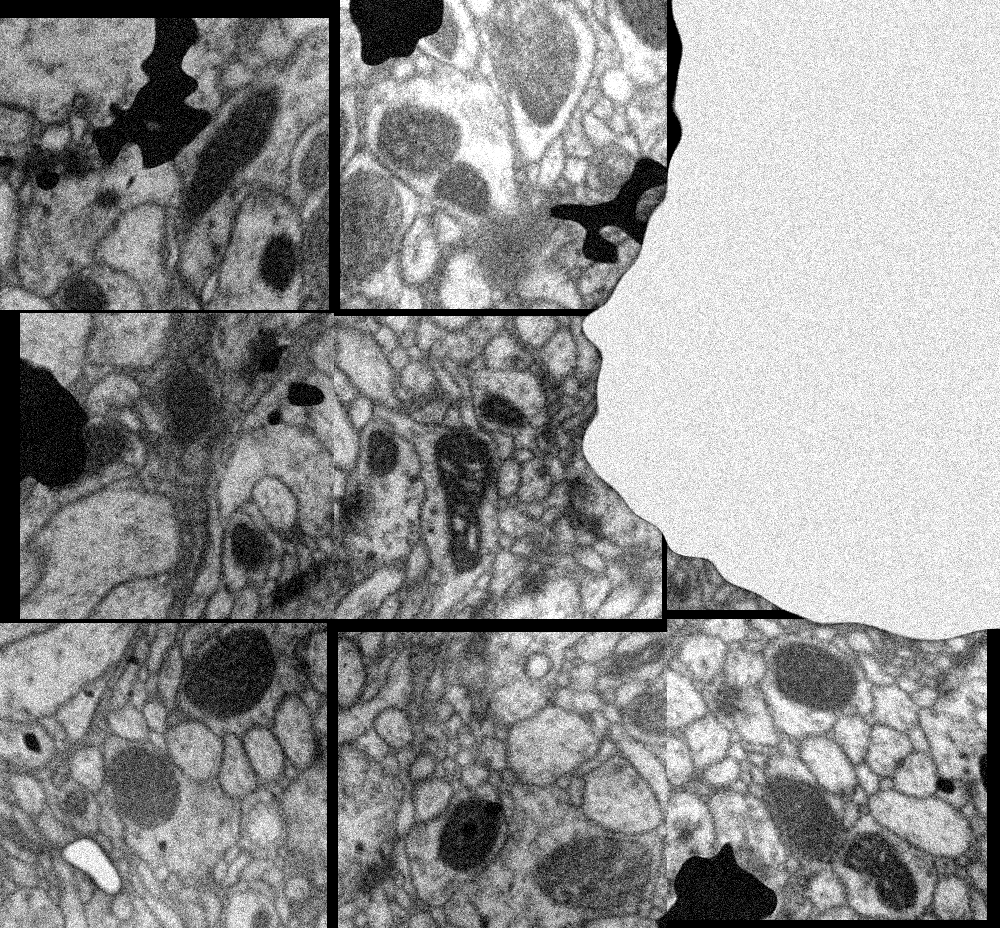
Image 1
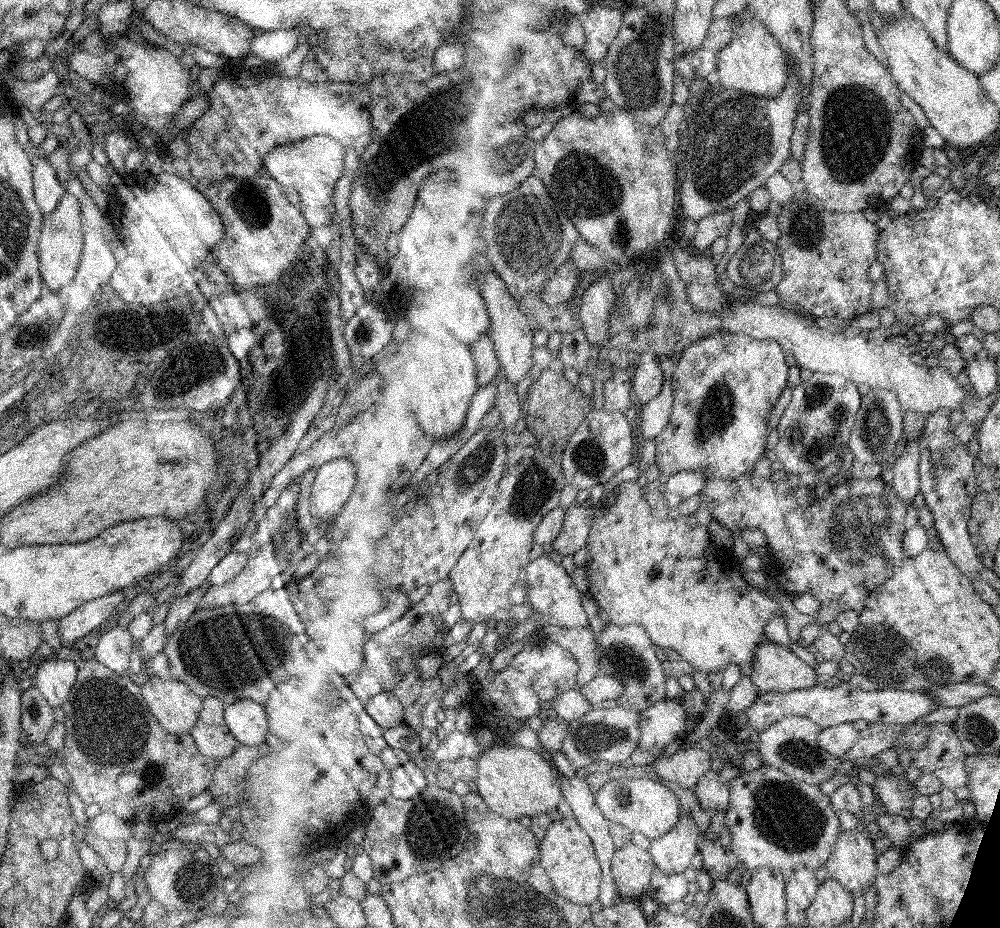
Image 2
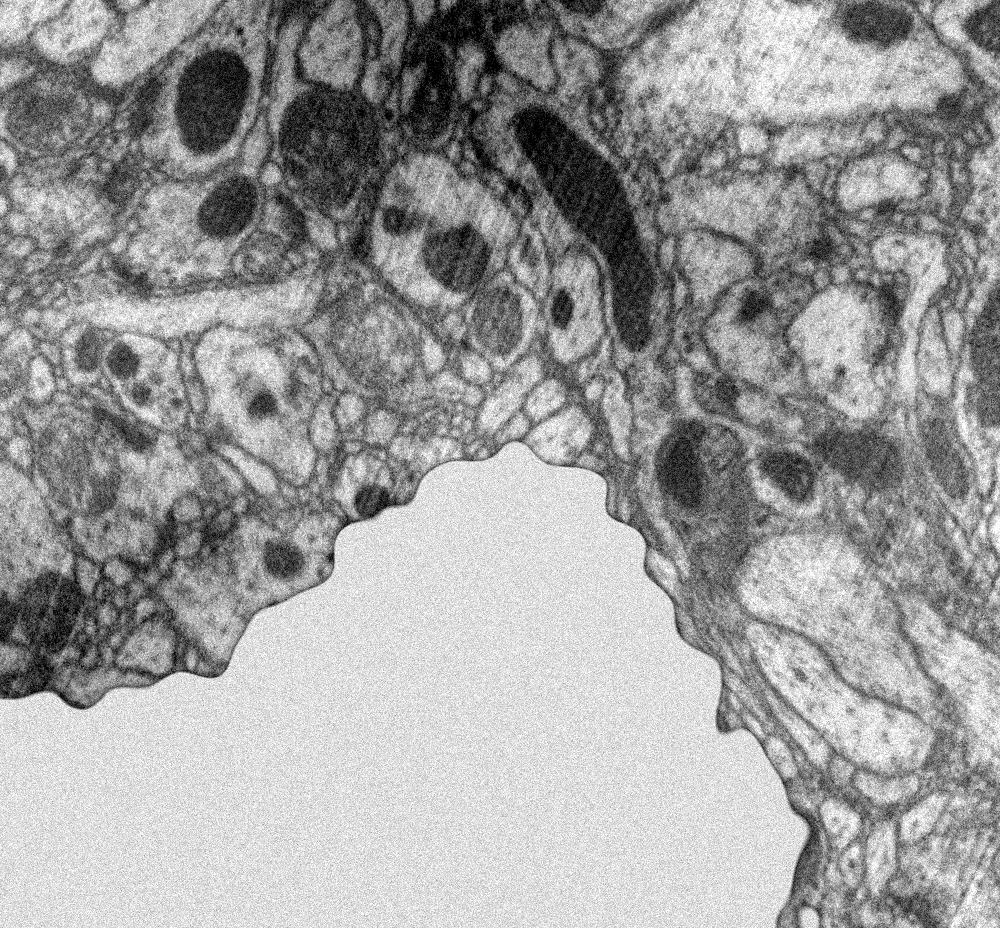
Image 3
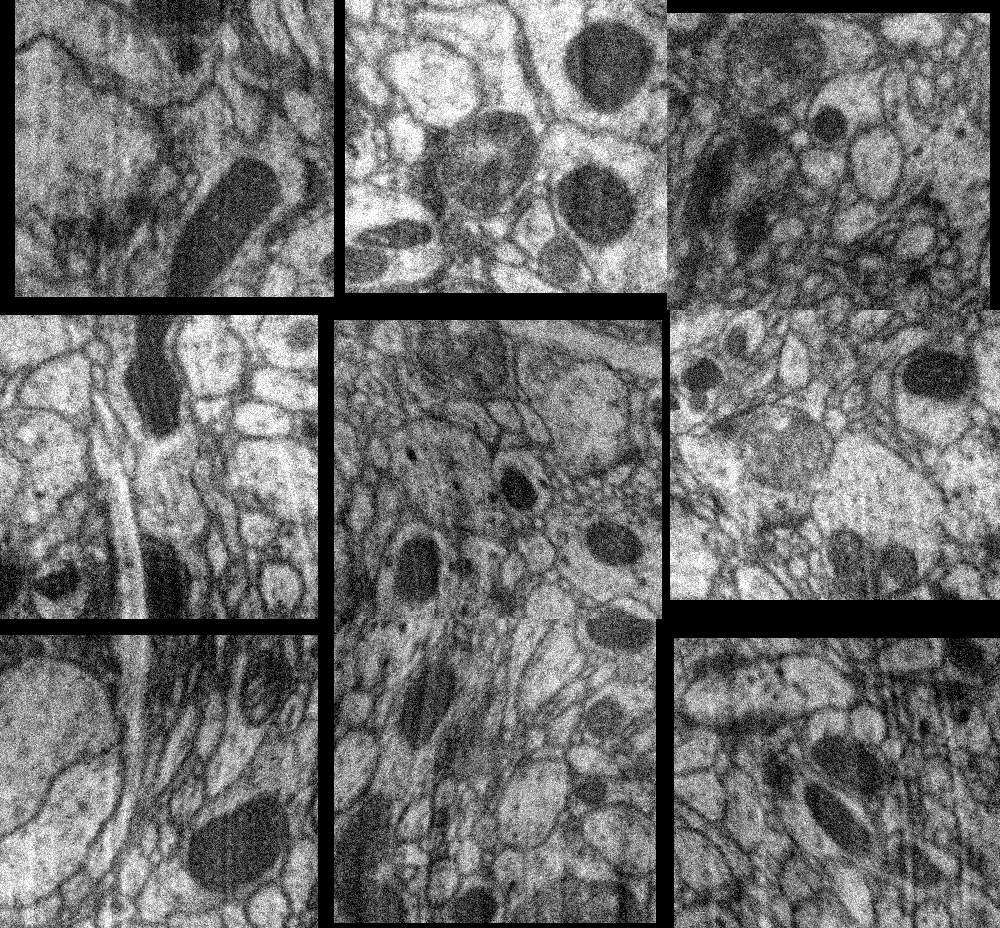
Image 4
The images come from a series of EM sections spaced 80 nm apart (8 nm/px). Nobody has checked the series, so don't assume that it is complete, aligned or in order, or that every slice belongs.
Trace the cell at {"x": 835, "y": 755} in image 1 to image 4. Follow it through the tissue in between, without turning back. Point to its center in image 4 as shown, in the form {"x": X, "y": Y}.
{"x": 849, "y": 886}

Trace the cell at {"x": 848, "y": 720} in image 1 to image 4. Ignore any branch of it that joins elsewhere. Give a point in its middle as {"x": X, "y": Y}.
{"x": 896, "y": 926}

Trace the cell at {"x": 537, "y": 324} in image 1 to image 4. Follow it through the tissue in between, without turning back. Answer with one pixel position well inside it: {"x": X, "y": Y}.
{"x": 505, "y": 416}

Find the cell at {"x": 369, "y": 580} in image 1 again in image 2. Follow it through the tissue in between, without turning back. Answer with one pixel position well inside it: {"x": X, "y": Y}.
{"x": 367, "y": 601}

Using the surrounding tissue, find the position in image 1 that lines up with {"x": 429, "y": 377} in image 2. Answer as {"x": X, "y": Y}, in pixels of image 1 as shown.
{"x": 313, "y": 411}

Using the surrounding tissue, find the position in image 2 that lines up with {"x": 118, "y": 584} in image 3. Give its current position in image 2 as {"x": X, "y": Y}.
{"x": 813, "y": 618}

